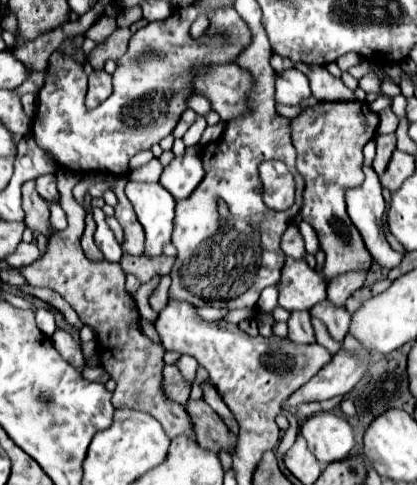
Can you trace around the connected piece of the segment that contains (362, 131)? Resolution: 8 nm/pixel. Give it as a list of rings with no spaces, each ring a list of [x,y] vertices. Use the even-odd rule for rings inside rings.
[[[319,101],[315,107],[307,107],[297,119],[291,121],[291,137],[293,145],[297,149],[297,169],[305,179],[305,191],[303,191],[303,207],[301,217],[317,231],[319,245],[325,251],[327,259],[323,265],[323,277],[335,279],[339,275],[345,275],[349,271],[363,271],[369,273],[375,265],[371,253],[367,251],[357,227],[351,223],[347,209],[345,209],[345,191],[351,187],[357,187],[363,183],[363,147],[367,141],[373,139],[379,125],[379,115],[373,113],[365,101]]]

